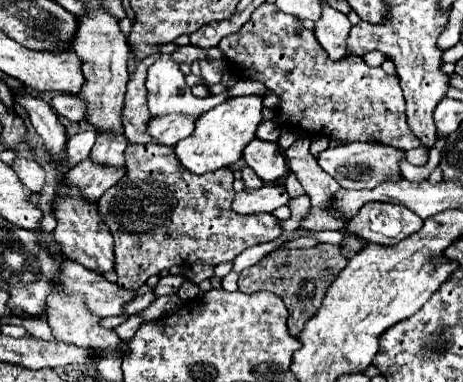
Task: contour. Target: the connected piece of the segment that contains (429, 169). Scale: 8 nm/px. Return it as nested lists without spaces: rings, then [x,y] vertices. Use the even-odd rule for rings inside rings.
[[[442,138],[440,142],[436,142],[436,146],[430,150],[430,158],[428,158],[428,162],[426,162],[424,166],[412,166],[407,160],[402,160],[400,168],[402,168],[404,178],[406,178],[408,182],[414,182],[414,184],[418,184],[418,182],[422,182],[422,180],[428,180],[428,176],[430,176],[430,174],[436,170],[436,166],[438,166],[442,146],[444,146],[444,138]]]

